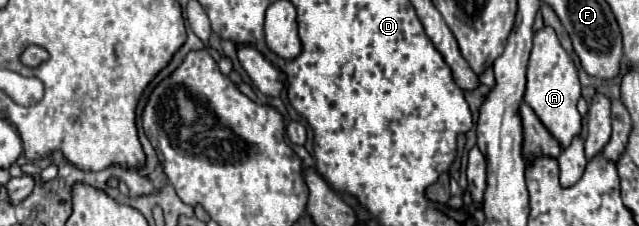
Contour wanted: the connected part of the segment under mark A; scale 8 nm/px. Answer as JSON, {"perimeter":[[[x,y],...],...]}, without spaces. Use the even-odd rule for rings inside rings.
{"perimeter":[[[551,26],[539,28],[533,36],[533,50],[527,68],[525,102],[535,110],[539,120],[547,126],[547,130],[559,140],[563,148],[573,140],[573,136],[581,134],[581,114],[575,108],[579,98],[581,98],[581,82],[571,54],[565,52]]]}

